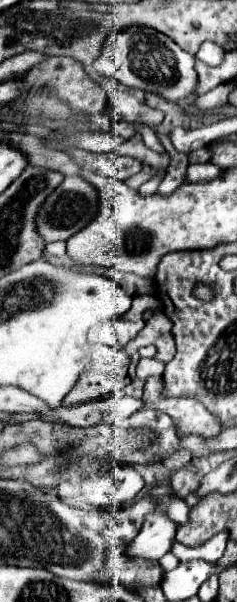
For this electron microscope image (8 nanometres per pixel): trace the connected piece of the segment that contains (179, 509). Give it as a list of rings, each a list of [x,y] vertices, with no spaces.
[[[177,494],[173,497],[160,499],[159,507],[165,509],[169,517],[177,524],[185,524],[189,520],[190,509],[187,503],[185,503],[185,499]]]

